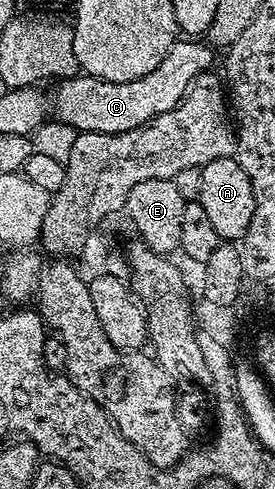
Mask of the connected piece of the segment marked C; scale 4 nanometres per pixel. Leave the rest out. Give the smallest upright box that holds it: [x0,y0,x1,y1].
[52,39,214,133]

